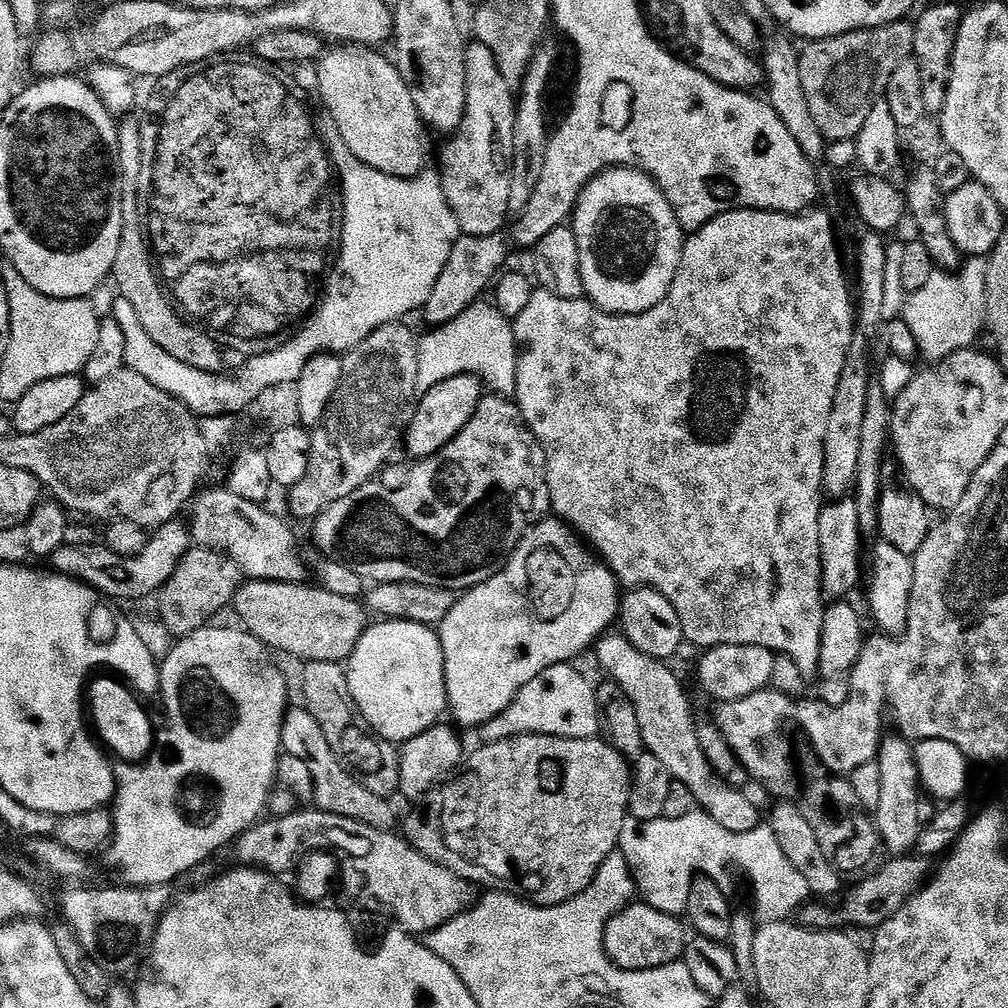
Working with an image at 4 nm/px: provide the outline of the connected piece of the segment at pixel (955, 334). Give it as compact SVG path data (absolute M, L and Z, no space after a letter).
M974 256L965 259L957 271L935 270L926 286L907 297L902 319L914 334L917 353L924 355L926 361L937 362L956 351L971 349L980 332L982 336L987 265L985 257Z

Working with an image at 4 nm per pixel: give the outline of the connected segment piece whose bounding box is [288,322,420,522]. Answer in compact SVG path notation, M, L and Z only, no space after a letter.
M397 322L374 330L370 338L343 357L338 390L324 419L311 433L305 477L288 488L288 511L292 516L315 521L338 498L354 494L354 490L379 477L381 469L393 459L392 451L402 440L400 415L409 411L418 382L420 345L417 333L412 333L406 325Z

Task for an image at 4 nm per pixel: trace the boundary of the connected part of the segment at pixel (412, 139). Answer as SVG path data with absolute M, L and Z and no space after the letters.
M345 44L332 46L320 57L316 68L316 84L320 87L320 100L328 107L330 122L338 126L339 134L342 134L342 142L354 154L354 158L361 160L366 166L374 170L380 170L382 174L390 174L398 178L416 176L425 171L428 160L428 148L424 145L424 132L426 125L421 120L410 90L403 80L397 65L391 59L383 56L383 51L372 46L359 44Z

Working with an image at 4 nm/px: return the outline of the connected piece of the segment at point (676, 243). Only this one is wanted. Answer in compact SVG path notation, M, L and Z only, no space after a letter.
M636 168L601 172L580 191L570 227L580 251L584 296L601 312L633 316L666 298L682 262L686 233L651 176Z

